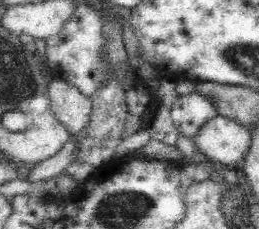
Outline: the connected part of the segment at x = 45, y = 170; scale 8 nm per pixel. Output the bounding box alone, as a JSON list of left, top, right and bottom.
[23,135,75,184]

